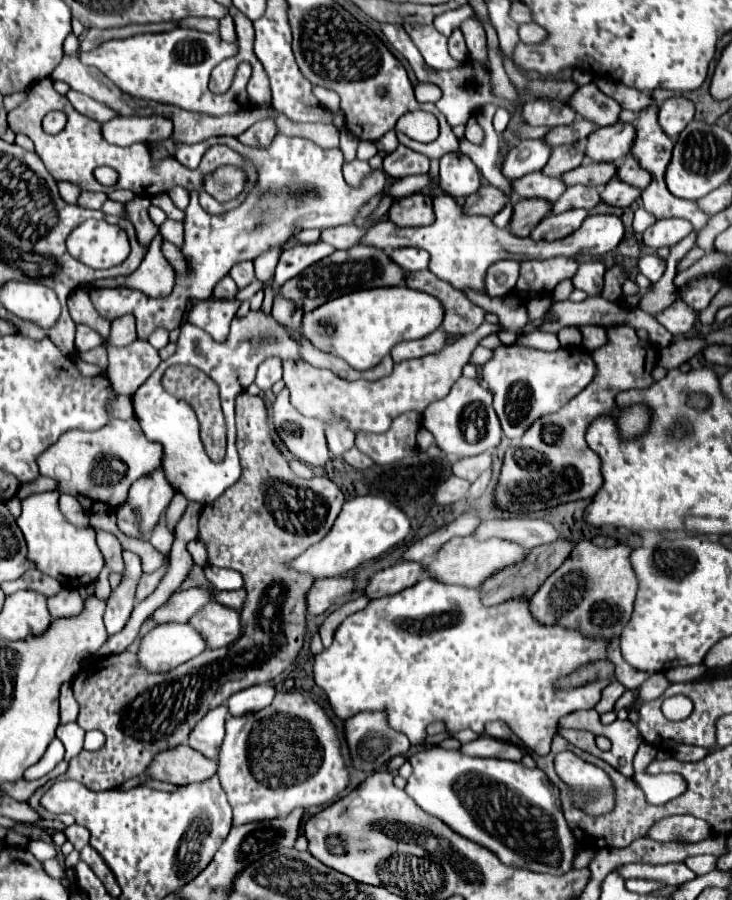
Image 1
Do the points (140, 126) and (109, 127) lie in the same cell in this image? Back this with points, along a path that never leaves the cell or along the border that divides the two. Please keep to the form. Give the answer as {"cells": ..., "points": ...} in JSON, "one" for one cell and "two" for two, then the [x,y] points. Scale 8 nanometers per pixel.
{"cells":"one","points":[[124,125]]}

